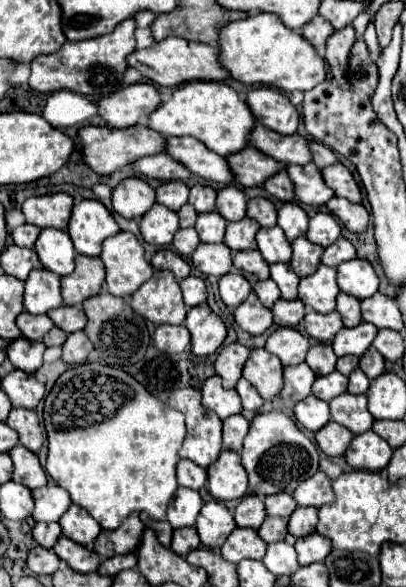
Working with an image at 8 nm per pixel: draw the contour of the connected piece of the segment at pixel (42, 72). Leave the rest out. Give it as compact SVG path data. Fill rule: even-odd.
M127 19L119 23L109 35L87 39L87 41L77 41L77 43L67 41L61 47L61 51L53 55L39 55L31 63L31 77L29 77L31 89L39 93L53 93L61 89L67 89L67 91L81 89L77 93L89 95L89 97L103 97L103 95L111 95L119 91L123 73L127 71L125 59L129 53L135 51L133 33L135 33L135 21Z

